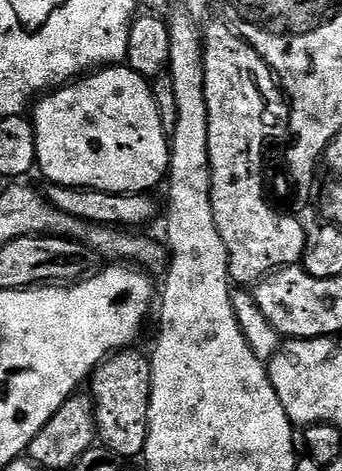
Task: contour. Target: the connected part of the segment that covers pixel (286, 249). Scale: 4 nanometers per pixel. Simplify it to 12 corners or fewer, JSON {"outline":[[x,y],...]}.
{"outline":[[230,24],[202,29],[211,205],[232,281],[298,265],[263,193],[291,105]]}

